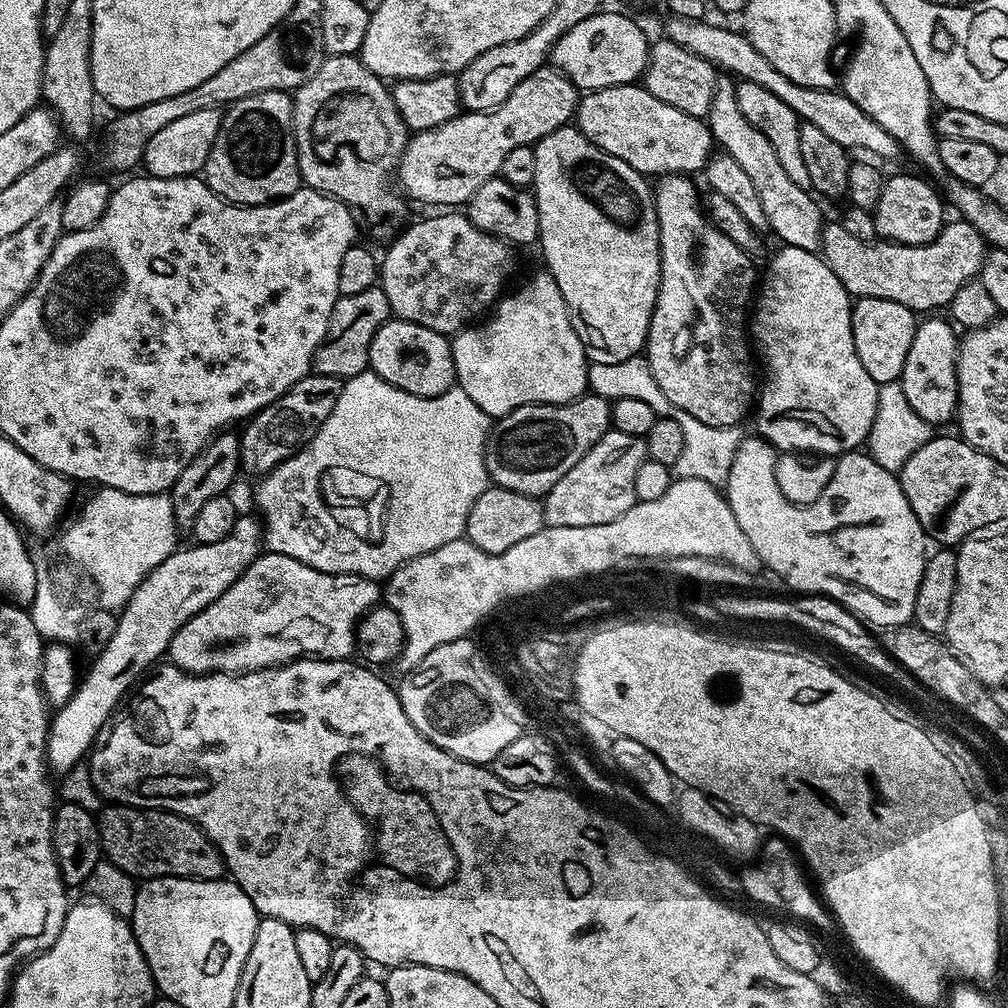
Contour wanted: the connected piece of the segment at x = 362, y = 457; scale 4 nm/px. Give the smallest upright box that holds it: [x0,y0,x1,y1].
[256,370,490,582]

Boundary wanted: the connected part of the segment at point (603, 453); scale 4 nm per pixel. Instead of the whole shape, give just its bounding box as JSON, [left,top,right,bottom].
[542,430,647,527]

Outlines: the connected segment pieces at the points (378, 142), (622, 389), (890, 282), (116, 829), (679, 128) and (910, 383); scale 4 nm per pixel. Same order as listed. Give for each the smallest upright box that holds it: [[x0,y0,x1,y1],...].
[[292,55,410,224],[588,355,742,486],[819,218,986,314],[98,802,226,881],[574,83,714,178],[898,318,960,426]]

